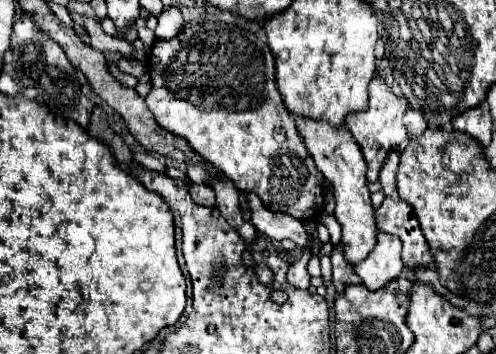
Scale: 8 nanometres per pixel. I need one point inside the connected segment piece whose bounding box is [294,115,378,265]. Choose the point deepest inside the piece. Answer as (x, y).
(335, 151)

